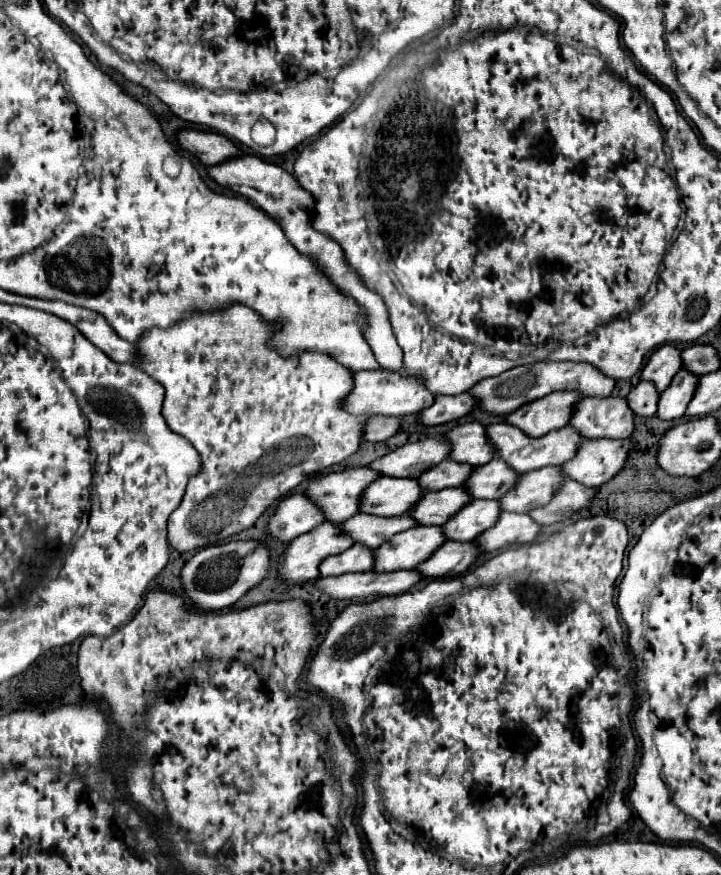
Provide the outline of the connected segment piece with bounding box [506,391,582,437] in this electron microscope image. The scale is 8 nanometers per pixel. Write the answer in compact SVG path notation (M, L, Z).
M556 391L516 409L506 417L506 421L516 425L530 437L542 437L554 429L568 425L572 407L580 401L580 397L582 395L576 391Z

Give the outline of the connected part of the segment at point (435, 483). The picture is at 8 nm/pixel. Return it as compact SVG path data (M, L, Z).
M446 459L444 463L432 467L424 475L420 475L418 481L428 491L440 491L446 487L460 487L466 483L468 475L472 475L472 469L474 467L468 463L458 463L458 461Z

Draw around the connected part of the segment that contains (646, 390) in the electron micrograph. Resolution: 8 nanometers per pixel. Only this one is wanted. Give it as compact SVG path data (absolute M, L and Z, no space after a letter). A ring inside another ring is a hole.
M640 381L628 395L628 405L636 415L642 417L656 415L658 401L660 401L660 391L652 381Z

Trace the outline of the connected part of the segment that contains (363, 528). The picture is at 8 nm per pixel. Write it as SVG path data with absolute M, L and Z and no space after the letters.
M358 513L352 519L344 521L344 525L340 527L346 531L346 535L358 539L358 543L376 549L382 543L388 543L394 535L418 527L418 523L408 513L400 517L376 517L368 513Z

